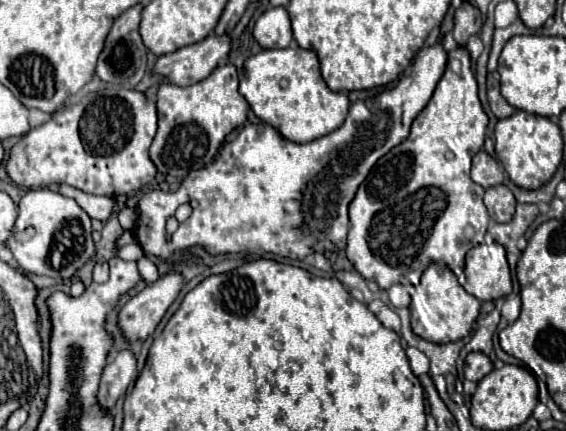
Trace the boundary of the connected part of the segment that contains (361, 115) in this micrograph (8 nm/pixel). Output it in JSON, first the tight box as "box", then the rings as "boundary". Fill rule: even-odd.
{"box":[134,42,446,260],"boundary":[[[442,42],[420,48],[410,74],[404,74],[398,86],[354,102],[340,128],[306,144],[286,140],[266,122],[246,124],[236,140],[222,144],[222,154],[210,166],[190,172],[176,192],[152,190],[144,194],[138,202],[142,226],[136,222],[134,228],[140,246],[146,254],[160,258],[188,246],[204,246],[210,254],[248,252],[260,256],[270,252],[292,260],[302,260],[308,252],[320,250],[318,246],[344,250],[350,228],[348,204],[356,188],[378,158],[406,140],[412,120],[428,104],[444,74],[446,58]],[[184,202],[190,202],[194,212],[168,240],[166,218]]]}

